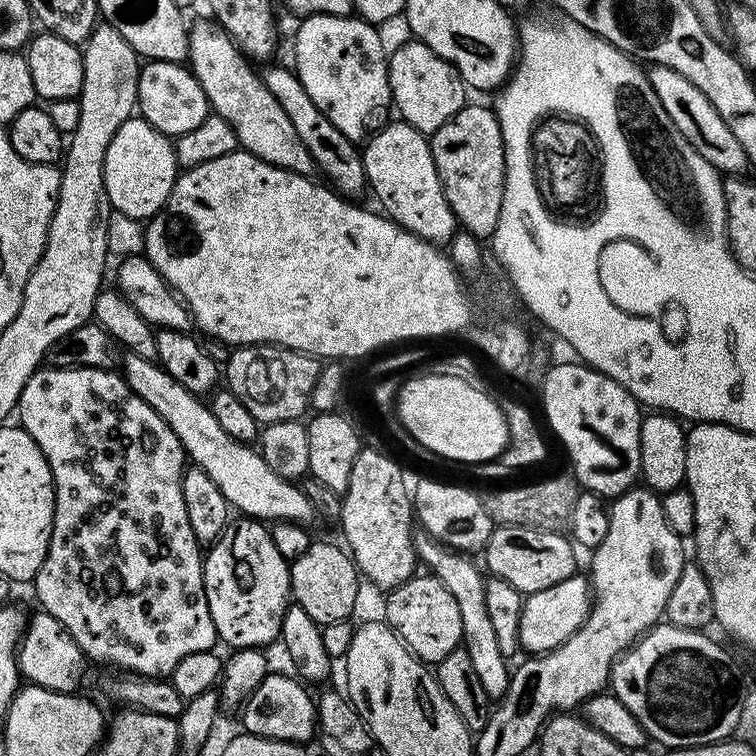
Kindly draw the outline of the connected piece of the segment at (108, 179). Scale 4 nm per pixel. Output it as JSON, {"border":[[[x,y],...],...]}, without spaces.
{"border":[[[133,118],[122,122],[118,134],[114,134],[114,142],[110,142],[110,150],[106,150],[106,162],[104,163],[106,194],[115,211],[130,214],[130,218],[135,220],[145,222],[151,220],[170,198],[172,187],[176,185],[177,175],[176,150],[169,137],[163,136],[157,128],[147,124],[143,118]]]}

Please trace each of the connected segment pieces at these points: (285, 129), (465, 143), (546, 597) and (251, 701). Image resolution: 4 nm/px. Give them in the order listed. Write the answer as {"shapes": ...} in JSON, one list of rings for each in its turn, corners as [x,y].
{"shapes":[[[[207,19],[193,23],[188,29],[187,63],[206,94],[209,109],[234,126],[236,143],[243,151],[279,168],[297,172],[299,176],[311,177],[317,171],[316,164],[302,138],[298,138],[298,130],[294,130],[290,118],[286,118],[286,110],[282,110],[278,98],[266,90],[261,73],[251,68],[249,57],[236,47],[236,41],[215,19]]],[[[465,103],[464,108],[446,122],[446,126],[431,133],[430,143],[434,166],[444,187],[446,202],[456,215],[457,225],[481,242],[491,241],[494,230],[498,230],[498,214],[502,214],[504,197],[504,139],[495,111],[480,104]]],[[[577,574],[550,586],[550,590],[538,590],[525,599],[522,618],[520,619],[520,647],[528,654],[553,652],[565,644],[570,637],[584,624],[592,608],[594,597],[589,577]]],[[[269,674],[254,691],[249,694],[242,705],[243,731],[249,736],[265,736],[271,740],[285,740],[291,744],[307,745],[307,740],[317,735],[318,721],[316,718],[317,701],[304,688],[305,685],[299,679],[291,680],[288,676],[275,676]]]]}

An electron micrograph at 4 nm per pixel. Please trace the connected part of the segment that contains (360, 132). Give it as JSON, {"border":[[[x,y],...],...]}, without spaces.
{"border":[[[306,16],[299,21],[300,29],[296,32],[296,65],[294,71],[296,76],[302,82],[302,86],[306,86],[306,94],[310,94],[310,98],[314,98],[314,103],[317,104],[318,110],[322,110],[322,114],[326,116],[346,136],[353,142],[360,142],[365,139],[366,131],[364,127],[368,124],[368,119],[371,118],[372,112],[376,112],[379,108],[389,107],[392,99],[392,91],[390,90],[390,82],[388,81],[388,57],[389,53],[384,52],[384,40],[379,36],[377,25],[368,23],[367,20],[351,16]]]}

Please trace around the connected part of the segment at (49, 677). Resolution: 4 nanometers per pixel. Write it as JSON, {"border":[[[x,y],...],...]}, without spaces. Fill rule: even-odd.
{"border":[[[43,610],[31,613],[24,629],[24,637],[20,640],[18,649],[20,675],[29,685],[55,692],[75,693],[76,688],[84,680],[84,664],[86,657],[78,642],[70,638],[66,626],[54,618],[54,614]]]}

